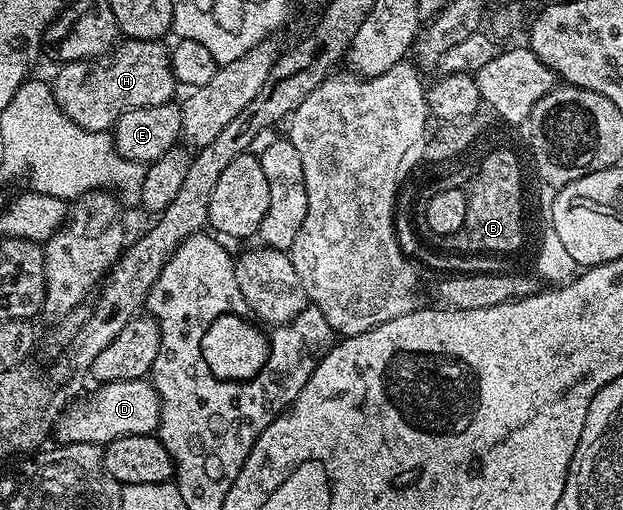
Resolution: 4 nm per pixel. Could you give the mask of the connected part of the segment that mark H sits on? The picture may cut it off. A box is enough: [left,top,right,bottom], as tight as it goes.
[52,38,176,131]

